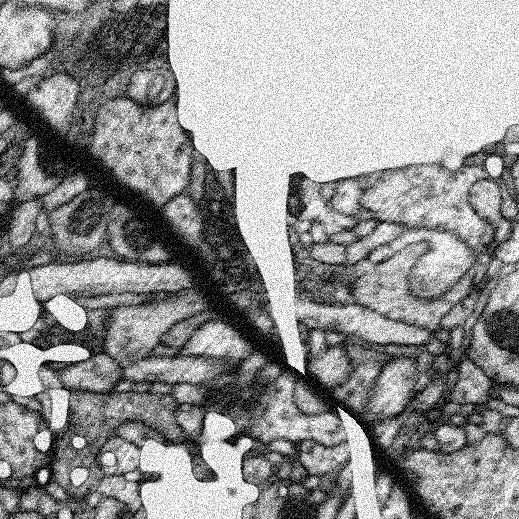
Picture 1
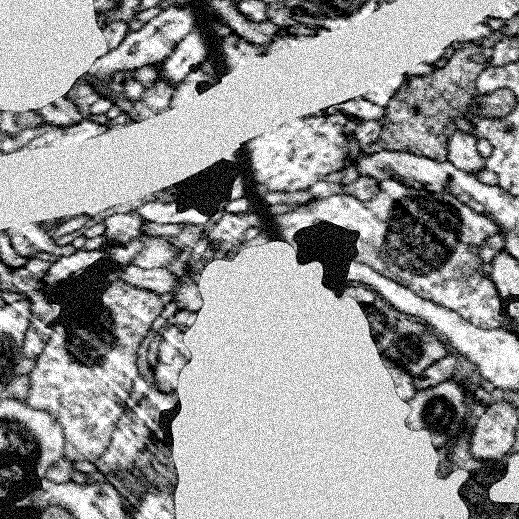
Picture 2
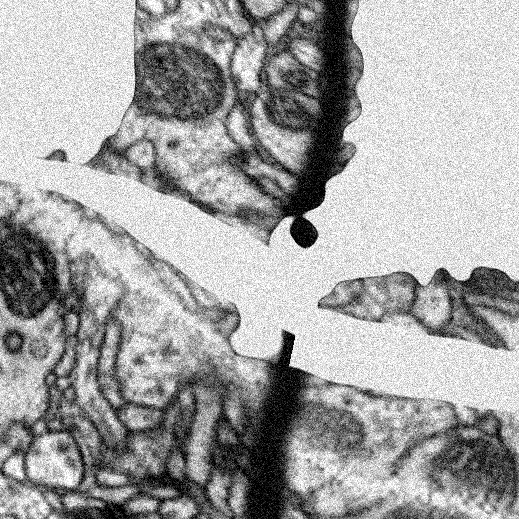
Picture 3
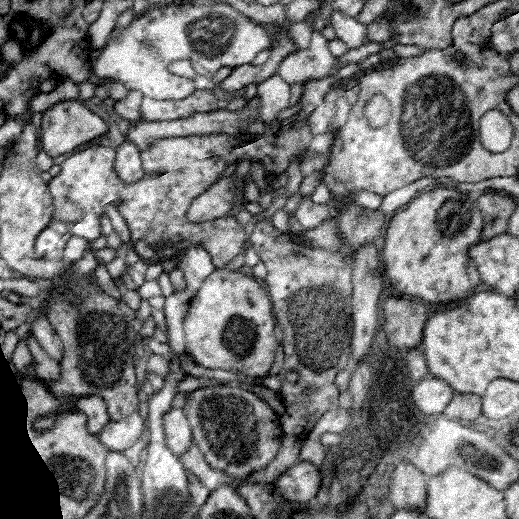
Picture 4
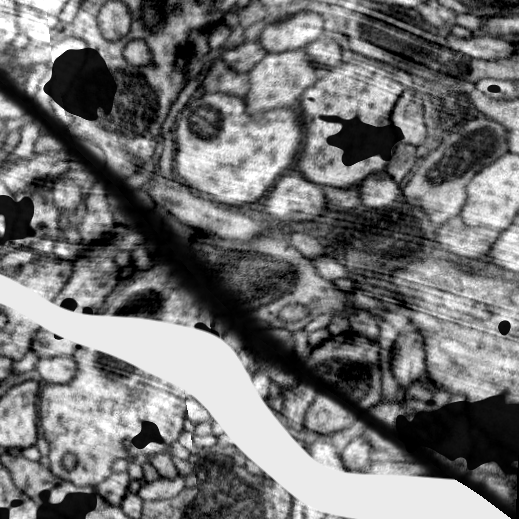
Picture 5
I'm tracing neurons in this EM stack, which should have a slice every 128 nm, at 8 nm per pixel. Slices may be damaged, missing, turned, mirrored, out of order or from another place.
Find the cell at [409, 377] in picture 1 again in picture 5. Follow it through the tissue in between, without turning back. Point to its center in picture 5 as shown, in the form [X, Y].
[55, 370]

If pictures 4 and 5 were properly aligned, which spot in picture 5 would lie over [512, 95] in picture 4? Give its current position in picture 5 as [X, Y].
[114, 21]

